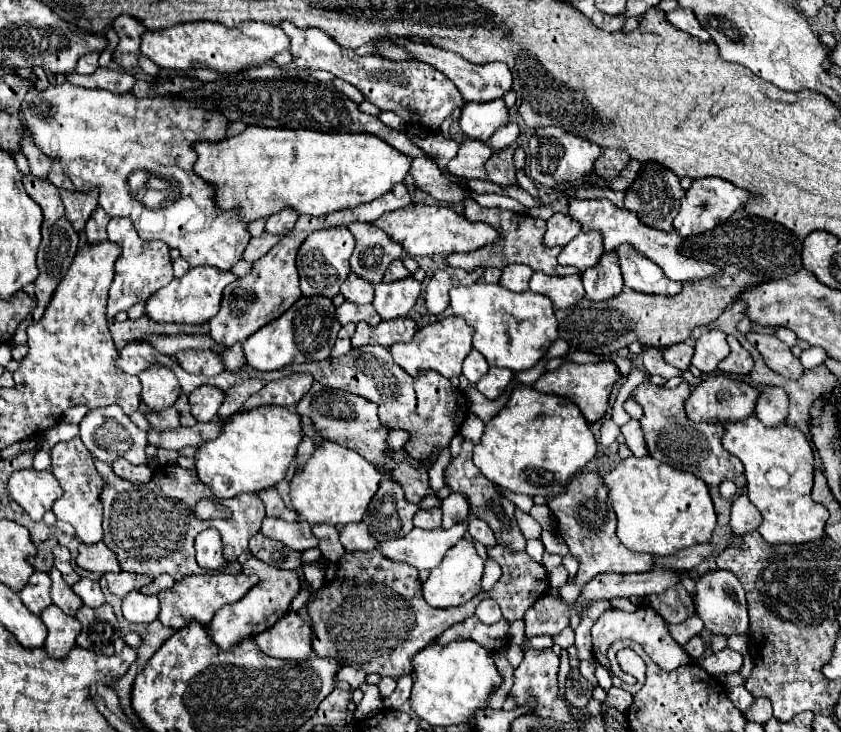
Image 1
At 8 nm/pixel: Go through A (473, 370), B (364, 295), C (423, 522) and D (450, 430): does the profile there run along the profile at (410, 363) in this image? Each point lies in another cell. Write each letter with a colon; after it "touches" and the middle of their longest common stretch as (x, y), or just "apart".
A: touches (464, 360)
B: apart
C: apart
D: touches (413, 375)

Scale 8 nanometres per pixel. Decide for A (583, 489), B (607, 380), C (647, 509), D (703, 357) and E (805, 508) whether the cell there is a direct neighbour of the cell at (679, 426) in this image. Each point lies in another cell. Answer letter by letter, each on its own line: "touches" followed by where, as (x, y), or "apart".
A: apart
B: apart
C: touches (678, 468)
D: apart
E: touches (734, 456)

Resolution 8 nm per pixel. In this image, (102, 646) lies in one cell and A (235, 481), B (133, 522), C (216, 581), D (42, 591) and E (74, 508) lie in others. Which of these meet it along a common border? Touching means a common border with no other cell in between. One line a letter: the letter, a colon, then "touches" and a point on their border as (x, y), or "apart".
A: apart
B: apart
C: apart
D: apart
E: apart

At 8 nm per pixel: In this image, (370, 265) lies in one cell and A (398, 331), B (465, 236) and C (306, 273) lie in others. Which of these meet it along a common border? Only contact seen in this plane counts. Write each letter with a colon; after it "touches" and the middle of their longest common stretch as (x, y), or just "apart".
A: apart
B: touches (388, 235)
C: touches (353, 249)

